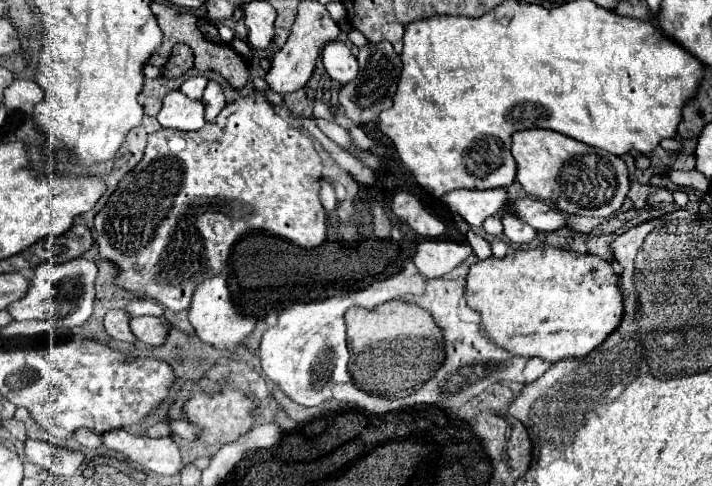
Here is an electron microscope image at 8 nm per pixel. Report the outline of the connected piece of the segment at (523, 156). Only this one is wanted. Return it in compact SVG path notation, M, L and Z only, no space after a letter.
M541 128L517 132L513 134L511 154L517 160L517 182L525 192L557 206L561 212L609 218L621 210L629 194L629 170L619 156L581 144L559 132Z

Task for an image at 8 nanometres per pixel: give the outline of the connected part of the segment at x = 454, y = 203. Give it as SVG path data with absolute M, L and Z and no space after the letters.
M495 188L495 190L453 190L445 194L443 202L459 212L463 220L471 228L483 228L483 222L491 216L497 216L509 202L507 190L505 188Z

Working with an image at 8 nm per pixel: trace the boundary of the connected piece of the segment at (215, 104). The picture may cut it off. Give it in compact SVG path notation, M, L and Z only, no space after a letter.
M209 80L207 88L205 88L205 94L203 94L203 102L205 102L205 120L207 122L213 122L215 116L225 108L225 96L223 96L223 88L215 82L215 80Z

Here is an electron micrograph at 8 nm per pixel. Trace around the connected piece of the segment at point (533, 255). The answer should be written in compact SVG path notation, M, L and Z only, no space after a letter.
M665 218L635 226L611 244L615 260L623 266L621 290L619 274L611 262L595 254L579 254L557 246L535 246L473 264L467 274L467 302L473 310L481 312L481 322L489 338L511 354L539 356L549 362L583 358L601 346L615 330L617 338L625 338L625 334L633 334L633 330L641 326L645 310L641 310L641 290L637 290L633 274L637 274L637 254L641 254L645 238L649 238L661 222L665 222Z

